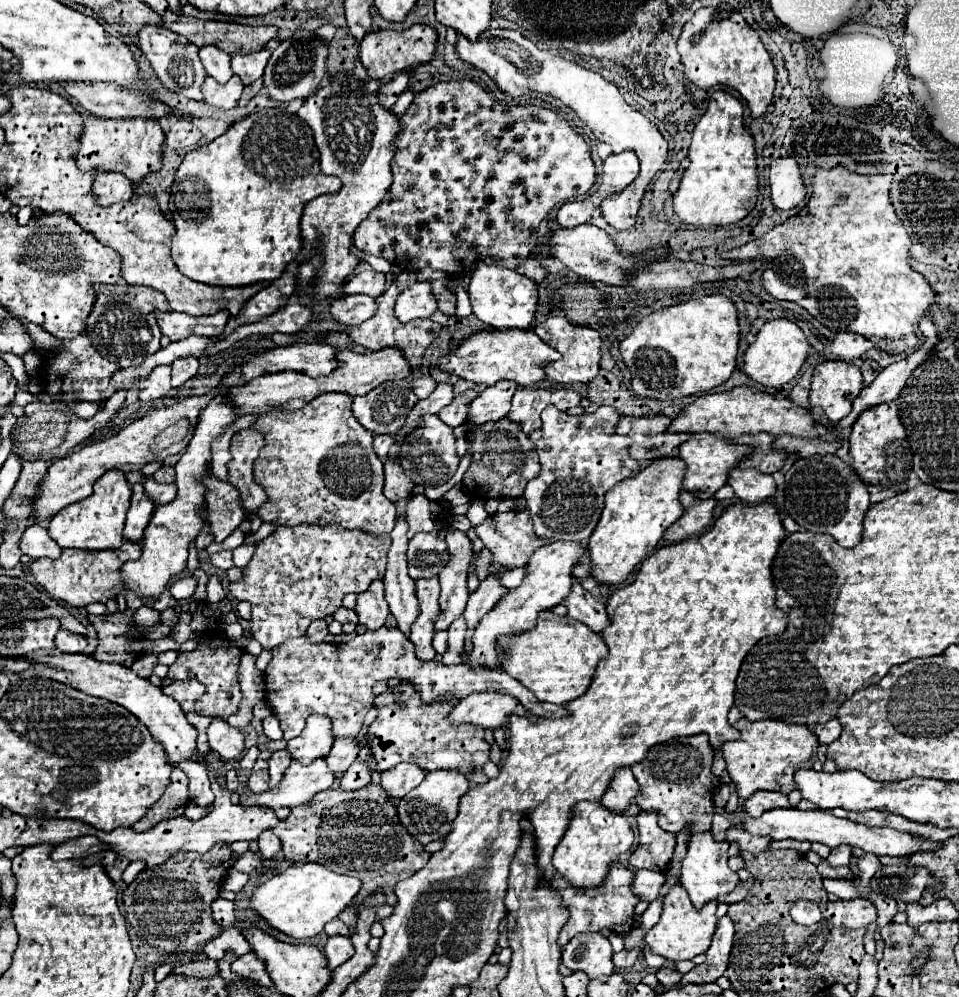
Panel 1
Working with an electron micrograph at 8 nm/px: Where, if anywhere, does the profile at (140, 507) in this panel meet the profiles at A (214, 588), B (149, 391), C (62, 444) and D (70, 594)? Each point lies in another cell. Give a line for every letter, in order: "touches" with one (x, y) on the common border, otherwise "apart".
A: apart
B: apart
C: apart
D: touches (132, 541)

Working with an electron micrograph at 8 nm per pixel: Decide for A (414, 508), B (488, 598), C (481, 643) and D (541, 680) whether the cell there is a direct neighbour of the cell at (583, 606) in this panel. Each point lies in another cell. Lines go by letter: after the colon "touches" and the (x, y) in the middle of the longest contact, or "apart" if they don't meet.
A: apart
B: apart
C: touches (569, 592)
D: touches (583, 623)

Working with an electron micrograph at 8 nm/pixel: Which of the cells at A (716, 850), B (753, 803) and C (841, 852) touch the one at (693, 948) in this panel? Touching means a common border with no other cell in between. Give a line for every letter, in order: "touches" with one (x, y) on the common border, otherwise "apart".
A: touches (691, 900)
B: apart
C: apart

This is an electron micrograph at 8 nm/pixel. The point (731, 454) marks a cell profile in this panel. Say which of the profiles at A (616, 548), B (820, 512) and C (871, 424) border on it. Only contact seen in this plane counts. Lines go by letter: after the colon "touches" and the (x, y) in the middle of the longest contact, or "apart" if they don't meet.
A: touches (685, 472)
B: apart
C: apart

